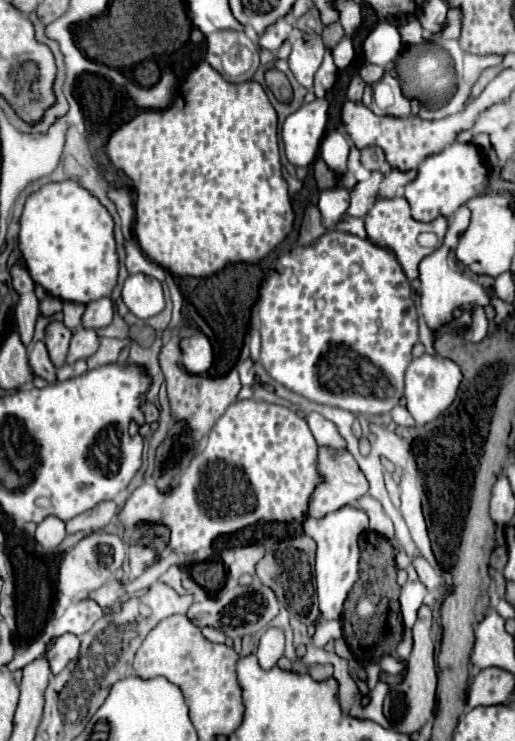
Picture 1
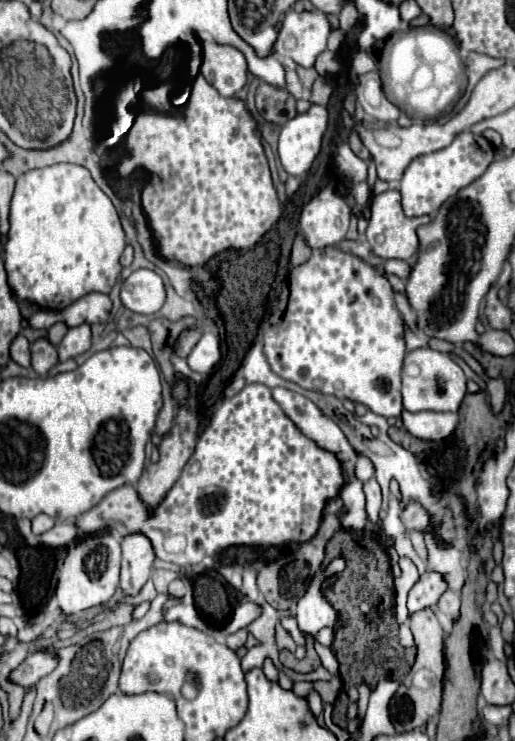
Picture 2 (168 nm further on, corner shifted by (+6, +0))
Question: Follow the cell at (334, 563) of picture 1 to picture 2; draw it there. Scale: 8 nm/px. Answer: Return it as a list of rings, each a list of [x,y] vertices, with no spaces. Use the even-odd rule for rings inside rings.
[[[342,556],[334,558],[326,572],[318,572],[318,576],[312,580],[308,592],[300,598],[296,604],[296,622],[302,634],[316,638],[316,634],[326,626],[336,626],[338,612],[328,604],[328,600],[322,596],[322,580],[330,578],[334,574],[342,574],[346,562]]]

